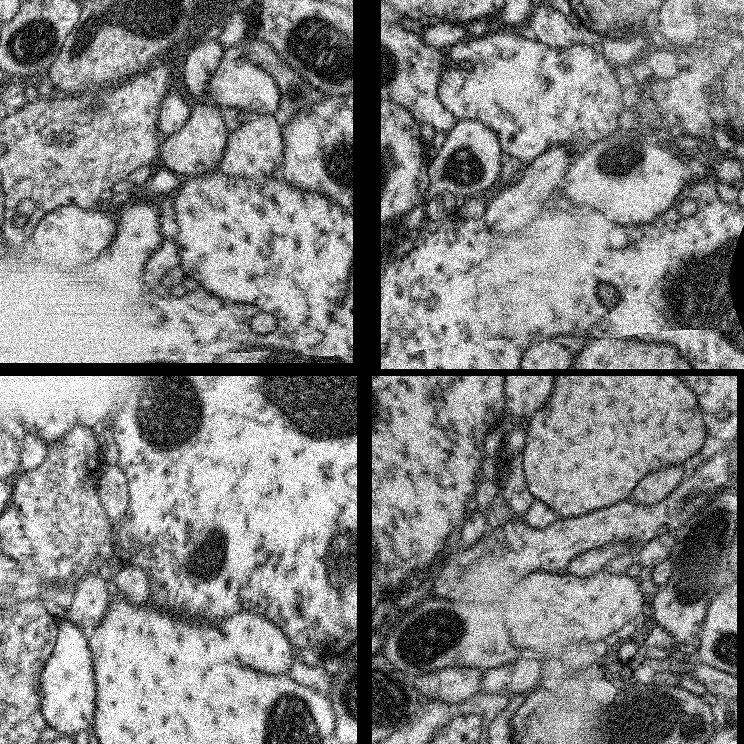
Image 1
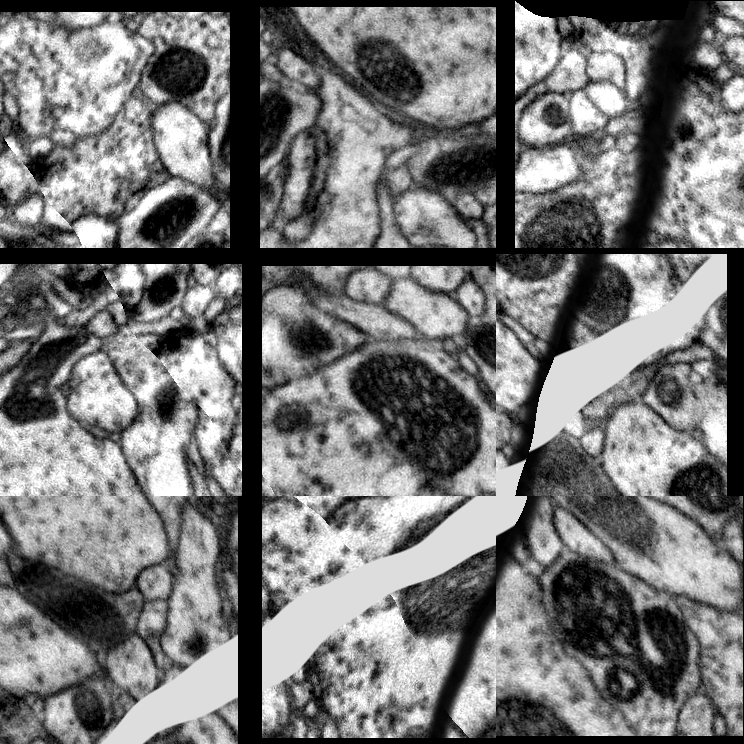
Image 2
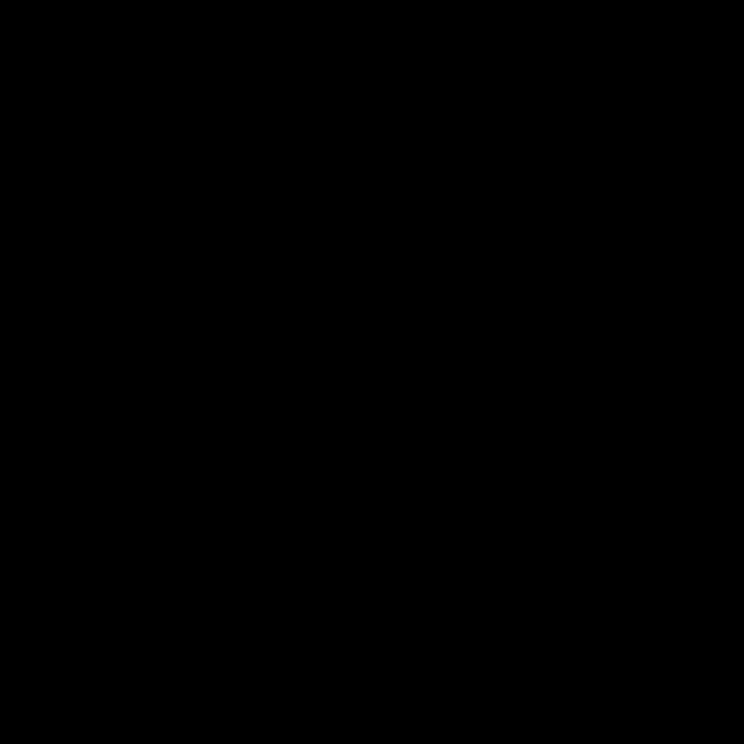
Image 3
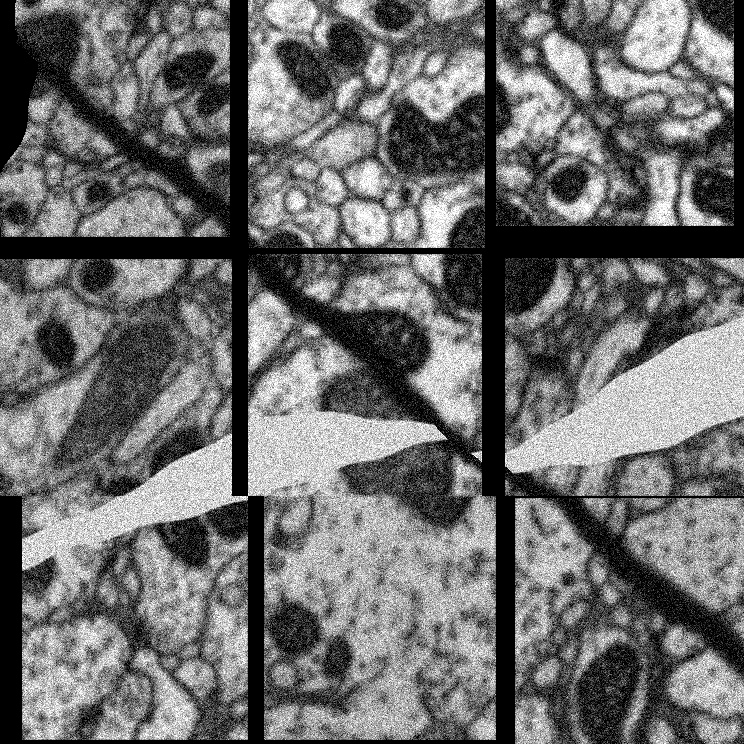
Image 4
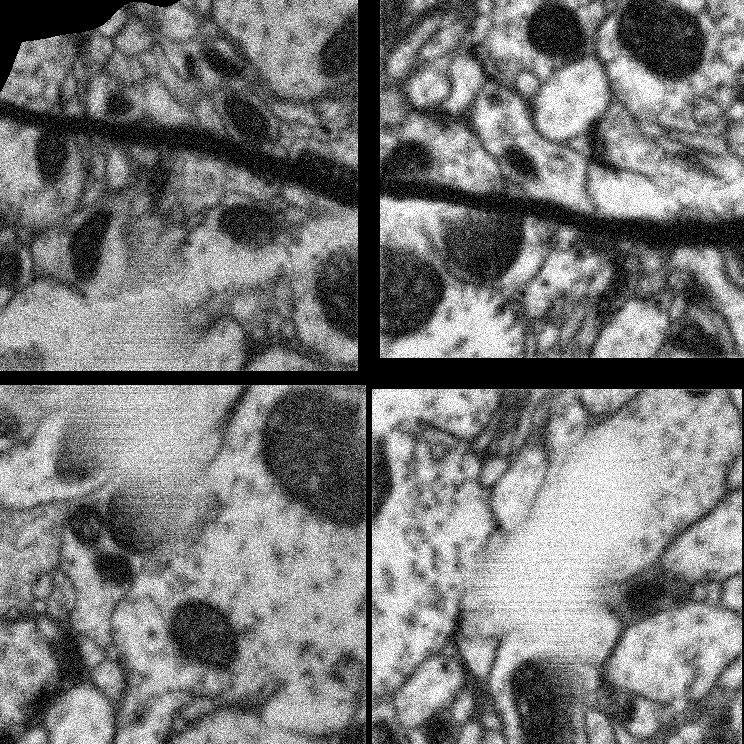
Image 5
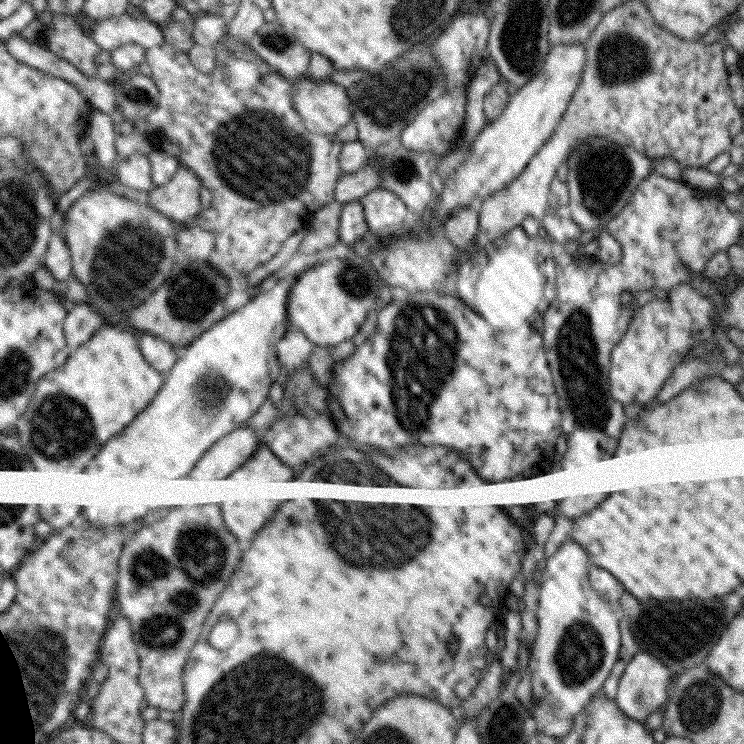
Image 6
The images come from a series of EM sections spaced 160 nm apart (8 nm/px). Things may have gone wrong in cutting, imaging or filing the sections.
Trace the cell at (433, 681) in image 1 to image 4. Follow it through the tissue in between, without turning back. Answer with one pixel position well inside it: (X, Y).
(521, 727)

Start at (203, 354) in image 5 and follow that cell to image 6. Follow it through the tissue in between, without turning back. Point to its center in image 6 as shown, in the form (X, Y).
(251, 504)

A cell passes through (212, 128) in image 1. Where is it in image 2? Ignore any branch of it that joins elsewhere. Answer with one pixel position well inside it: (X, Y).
(435, 315)

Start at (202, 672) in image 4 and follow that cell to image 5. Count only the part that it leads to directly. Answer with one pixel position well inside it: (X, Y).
(108, 677)

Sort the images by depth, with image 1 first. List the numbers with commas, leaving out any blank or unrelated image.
1, 4, 5, 2, 6

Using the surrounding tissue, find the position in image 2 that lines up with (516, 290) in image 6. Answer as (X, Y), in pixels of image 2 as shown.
(285, 348)

